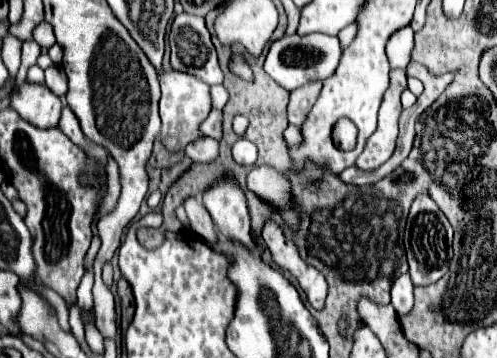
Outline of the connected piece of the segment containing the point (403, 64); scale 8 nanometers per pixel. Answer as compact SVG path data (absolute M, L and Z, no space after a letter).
M411 26L397 30L387 42L387 56L391 62L391 68L407 68L411 60L411 50L413 50L413 30Z

